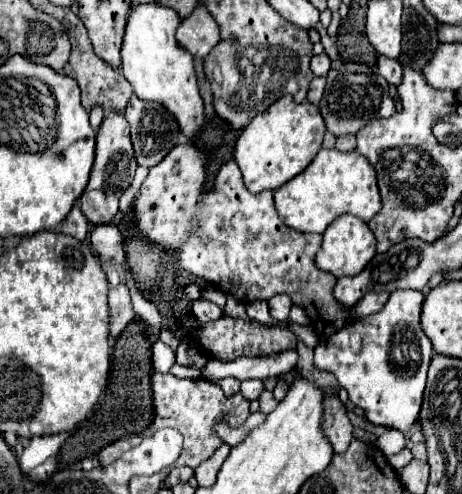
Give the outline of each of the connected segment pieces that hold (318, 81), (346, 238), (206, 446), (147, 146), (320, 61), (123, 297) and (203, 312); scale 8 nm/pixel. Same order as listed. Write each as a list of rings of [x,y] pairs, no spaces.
[[[314,78],[310,84],[310,90],[308,90],[308,102],[318,104],[322,100],[324,88],[326,88],[326,78]]]
[[[342,214],[326,228],[322,248],[316,254],[316,266],[324,272],[334,274],[336,278],[356,276],[374,256],[376,256],[376,236],[368,228],[368,224],[358,216]]]
[[[154,374],[152,376],[152,392],[154,392],[156,418],[150,426],[150,432],[170,426],[170,428],[176,428],[184,436],[184,448],[174,466],[194,466],[196,468],[214,454],[214,450],[220,444],[220,438],[212,434],[212,424],[222,414],[230,414],[230,412],[238,414],[240,412],[240,424],[244,424],[246,418],[250,416],[250,410],[248,410],[250,402],[240,392],[226,398],[218,384],[206,382],[206,380],[180,380],[172,374]]]
[[[132,96],[124,116],[130,124],[136,160],[144,168],[156,166],[180,142],[176,120],[160,104],[148,104]]]
[[[322,52],[322,54],[318,54],[318,56],[312,58],[310,68],[312,68],[314,76],[326,76],[326,72],[330,70],[330,58]]]
[[[116,286],[108,292],[108,306],[110,306],[110,334],[118,336],[126,324],[136,316],[128,288]]]
[[[200,298],[200,300],[194,300],[194,302],[192,302],[192,314],[194,314],[198,320],[208,322],[208,320],[220,318],[224,312],[222,312],[220,306],[216,306],[214,302],[210,302],[210,300],[206,300],[206,298]]]

